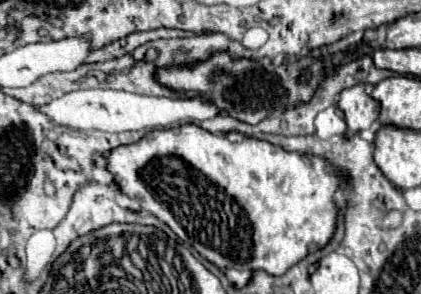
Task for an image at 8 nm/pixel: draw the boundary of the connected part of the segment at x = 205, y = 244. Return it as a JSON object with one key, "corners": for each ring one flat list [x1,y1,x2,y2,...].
{"corners":[[184,124,184,126,176,126,176,128,168,128,168,130,152,130,148,132,142,140,128,144,128,146,118,146,114,148,114,152,110,152,108,156,108,170,116,176,116,182,120,186,120,190,130,196,130,198,138,198,142,208,148,210,150,214,154,214,158,220,162,220,164,224,170,226,170,230,188,246,194,248,202,258,206,258,208,262,212,262,214,266,218,266,220,270,226,268,236,268,236,270,248,270,248,272,256,272,256,270,264,270,272,276,282,276,290,266,298,264,300,260,304,260,314,244,324,246,332,240,336,226,338,226,338,204,334,202,334,194,338,188,346,188,346,180,350,180,350,176,346,176,346,172,338,172,332,164,328,164,328,160,324,160,322,156,314,156,314,154,300,154,300,152,288,152,284,148,278,148,270,142,264,140,256,140,256,138,244,138,238,144,232,144,226,136,218,136,218,134,210,134,208,130,196,126,196,124]]}

